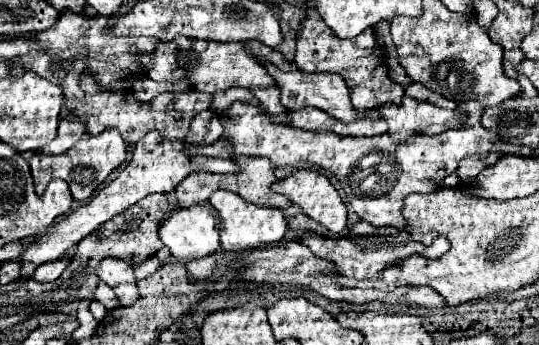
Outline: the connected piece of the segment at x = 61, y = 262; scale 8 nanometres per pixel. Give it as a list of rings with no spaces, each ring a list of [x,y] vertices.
[[[63,256],[55,262],[47,262],[47,264],[41,264],[39,268],[35,268],[35,272],[31,274],[31,280],[35,282],[53,282],[61,276],[61,272],[65,270],[65,266],[69,264],[69,256]]]

